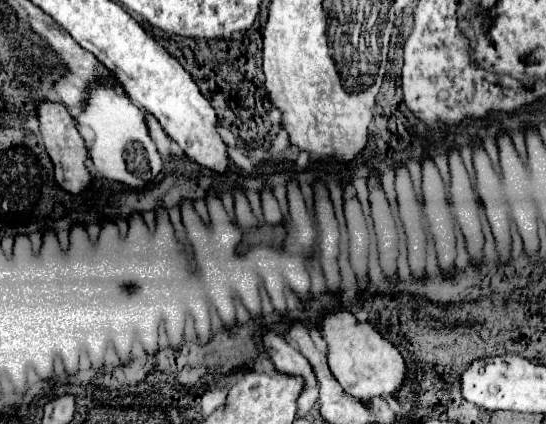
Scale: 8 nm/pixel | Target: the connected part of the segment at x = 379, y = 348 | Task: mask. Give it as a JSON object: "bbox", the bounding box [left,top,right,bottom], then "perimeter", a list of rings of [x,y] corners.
{"bbox":[321,312,405,400],"perimeter":[[[329,312],[321,320],[321,338],[327,342],[327,362],[331,374],[343,386],[345,392],[359,400],[369,400],[371,396],[395,394],[403,386],[405,360],[399,350],[389,344],[369,322],[359,322],[351,312]]]}

